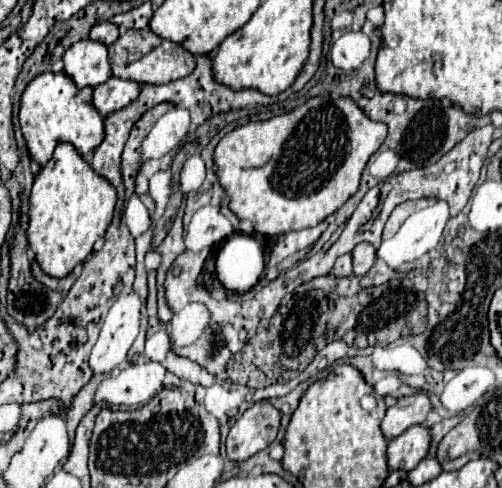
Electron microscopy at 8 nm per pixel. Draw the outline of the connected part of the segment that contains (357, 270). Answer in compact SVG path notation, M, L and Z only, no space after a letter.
M362 242L362 244L356 244L354 250L352 250L352 266L354 266L354 274L356 276L364 276L372 264L376 260L376 248L368 242Z

